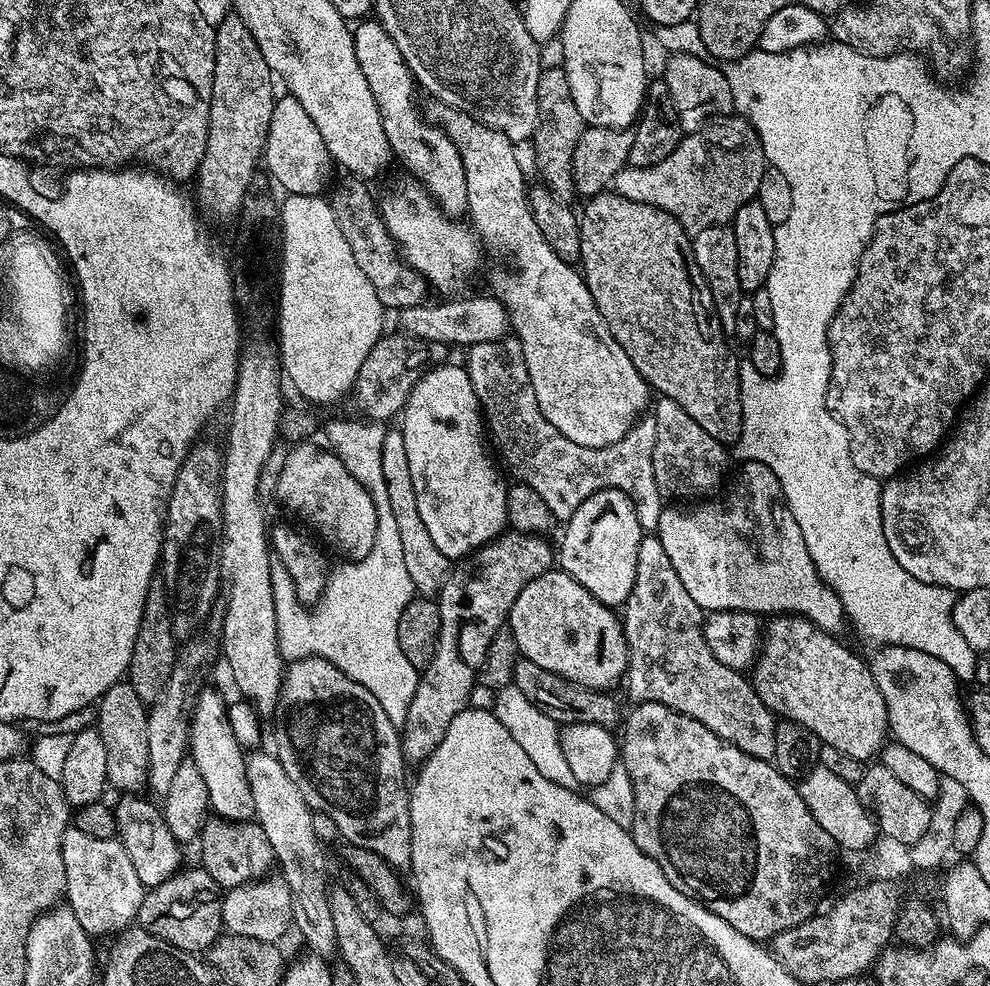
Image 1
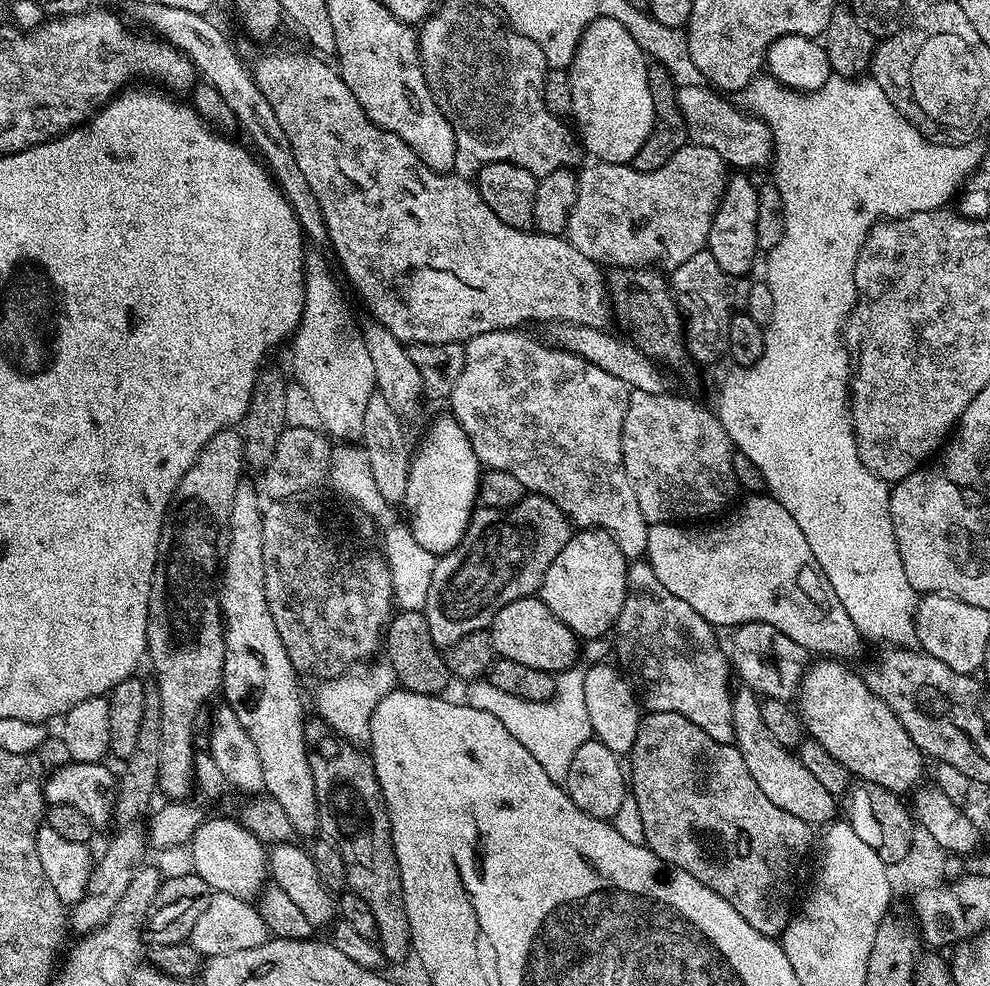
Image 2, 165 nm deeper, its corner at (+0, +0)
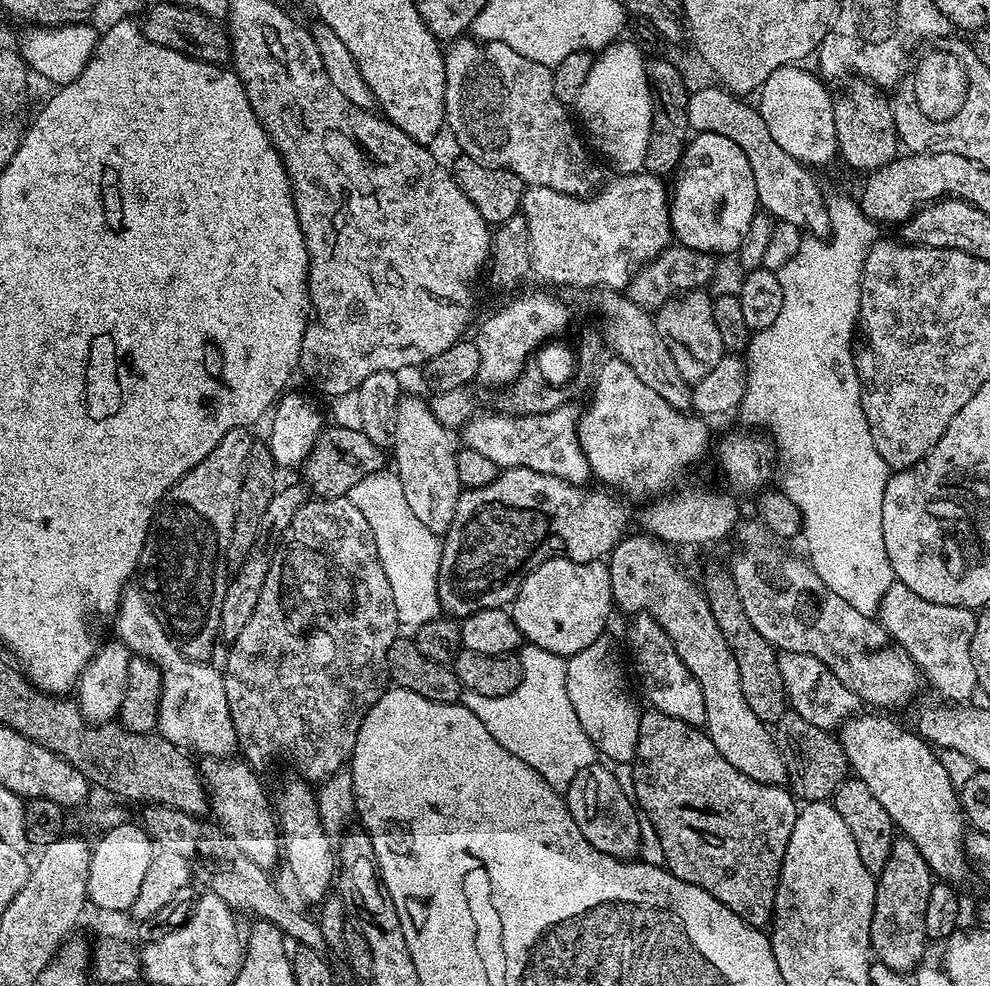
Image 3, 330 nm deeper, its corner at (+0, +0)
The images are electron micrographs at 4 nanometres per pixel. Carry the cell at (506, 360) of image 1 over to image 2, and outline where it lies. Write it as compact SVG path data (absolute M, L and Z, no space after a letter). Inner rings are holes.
M509 330L507 332L487 332L478 334L470 338L464 344L466 350L466 367L462 370L458 383L454 386L450 397L450 414L462 426L472 443L472 449L476 457L480 459L481 465L485 469L497 468L506 470L506 474L514 474L518 482L529 493L545 496L562 514L566 514L577 529L601 528L604 532L609 532L618 542L622 554L628 561L639 560L646 553L646 538L648 537L649 522L642 514L638 506L638 498L634 498L634 486L630 486L630 478L626 478L626 470L622 462L622 422L626 418L628 409L628 397L630 389L627 384L620 379L614 378L614 374L606 374L602 366L590 362L573 352L567 352L565 348L553 346L551 343L543 344L540 340L535 340L532 336L527 336L524 330Z

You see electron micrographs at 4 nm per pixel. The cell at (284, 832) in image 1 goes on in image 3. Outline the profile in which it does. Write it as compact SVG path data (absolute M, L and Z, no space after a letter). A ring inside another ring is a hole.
M129 586L120 596L114 617L115 639L125 644L132 656L141 656L158 666L162 678L157 731L180 748L198 751L208 758L228 758L238 749L237 731L226 699L224 673L212 662L186 658L166 634L147 596L139 587ZM194 749L194 750L193 750Z

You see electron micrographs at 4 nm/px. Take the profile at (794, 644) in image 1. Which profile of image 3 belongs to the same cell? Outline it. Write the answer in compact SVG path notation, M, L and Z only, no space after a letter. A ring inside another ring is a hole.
M857 714L851 720L845 720L838 729L838 739L842 750L848 759L851 775L855 779L866 782L868 789L874 793L874 798L882 802L882 810L890 814L893 825L902 831L903 839L914 842L918 846L918 854L926 858L933 877L941 881L957 882L970 876L970 865L964 854L964 833L966 817L962 811L962 801L958 789L950 782L946 770L942 766L937 749L927 740L916 735L911 727L903 728L896 720L891 720L888 714L872 714L864 716Z

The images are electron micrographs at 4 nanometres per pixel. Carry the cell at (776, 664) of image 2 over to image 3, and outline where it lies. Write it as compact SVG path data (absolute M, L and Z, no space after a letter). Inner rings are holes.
M780 652L776 657L778 670L782 670L784 693L788 695L791 711L802 714L810 726L818 726L818 730L835 733L845 720L851 720L861 711L862 701L849 690L842 686L838 678L818 658L810 654L794 654L793 652Z

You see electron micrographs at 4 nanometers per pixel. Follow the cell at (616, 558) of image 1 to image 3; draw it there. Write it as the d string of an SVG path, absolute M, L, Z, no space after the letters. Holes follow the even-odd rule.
M564 556L542 562L522 582L510 611L527 643L565 658L578 654L605 635L608 615L614 612L608 565L604 560L574 562Z

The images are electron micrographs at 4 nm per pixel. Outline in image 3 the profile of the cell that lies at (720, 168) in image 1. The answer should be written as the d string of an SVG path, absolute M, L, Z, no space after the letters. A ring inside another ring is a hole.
M643 170L620 174L587 198L562 194L546 186L528 186L520 202L520 212L530 230L531 271L548 284L578 284L598 290L624 290L632 277L658 253L673 243L668 206L670 188L661 177Z

